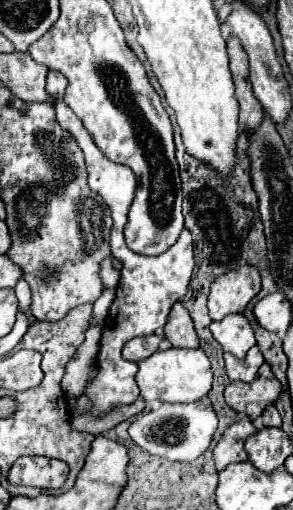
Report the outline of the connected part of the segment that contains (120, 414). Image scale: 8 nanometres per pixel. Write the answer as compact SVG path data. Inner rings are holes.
M139 396L139 400L135 400L135 404L125 404L125 406L113 408L111 412L105 412L103 416L73 416L71 426L79 432L89 432L89 434L97 436L97 434L111 430L119 422L137 416L143 408L145 408L145 400Z

